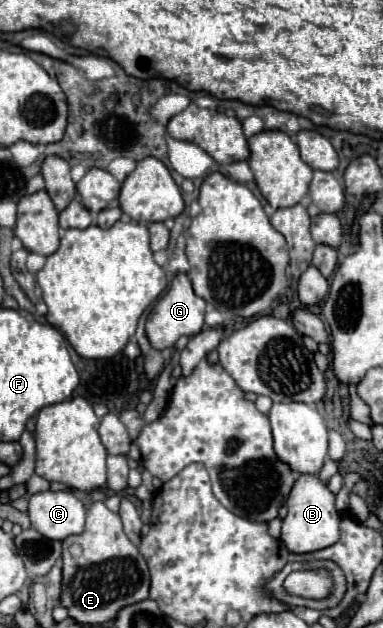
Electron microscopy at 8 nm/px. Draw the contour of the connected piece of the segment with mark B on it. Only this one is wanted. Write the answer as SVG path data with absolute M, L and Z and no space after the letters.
M301 474L287 498L287 516L283 520L281 540L289 552L315 552L331 546L339 538L339 512L335 508L335 494L329 490L327 482L313 474Z

